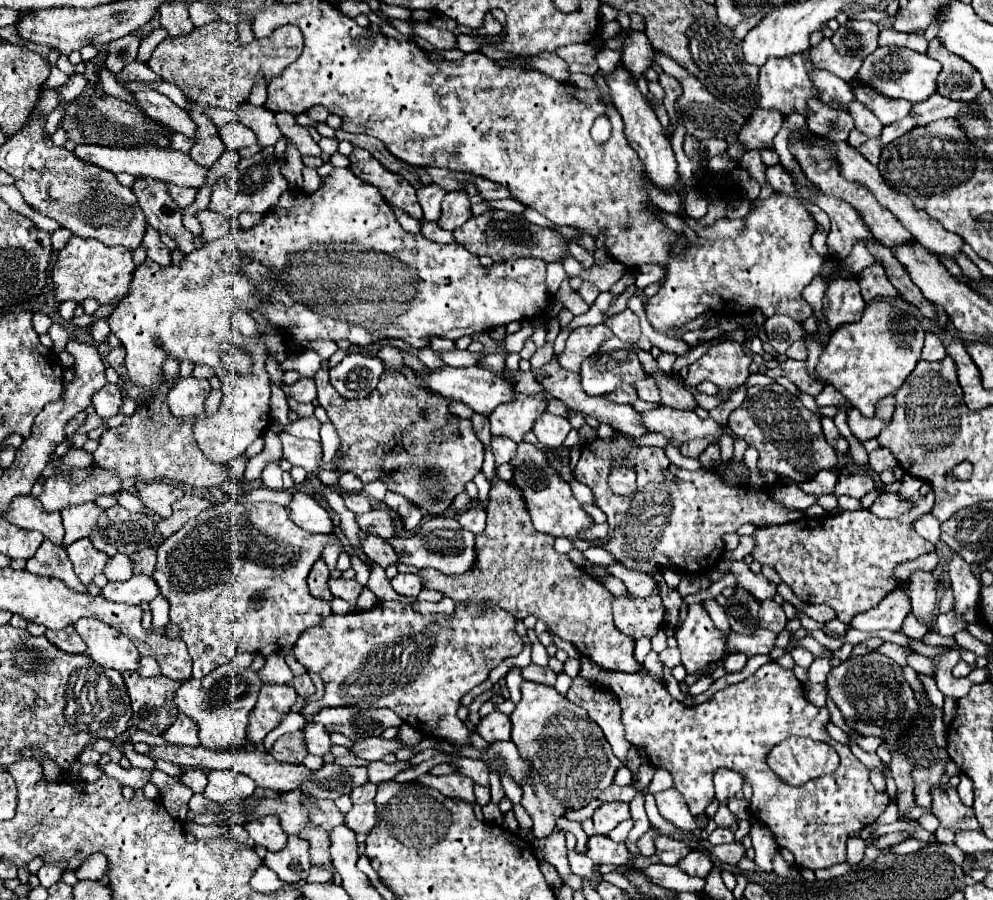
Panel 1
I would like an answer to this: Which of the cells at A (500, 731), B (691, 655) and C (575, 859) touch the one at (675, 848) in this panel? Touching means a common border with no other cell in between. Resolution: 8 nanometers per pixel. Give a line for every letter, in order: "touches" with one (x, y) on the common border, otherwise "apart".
A: apart
B: apart
C: apart

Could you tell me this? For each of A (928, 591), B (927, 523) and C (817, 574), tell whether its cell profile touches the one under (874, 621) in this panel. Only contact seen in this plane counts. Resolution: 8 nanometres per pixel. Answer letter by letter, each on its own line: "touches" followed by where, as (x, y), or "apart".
A: touches (909, 597)
B: apart
C: touches (874, 607)

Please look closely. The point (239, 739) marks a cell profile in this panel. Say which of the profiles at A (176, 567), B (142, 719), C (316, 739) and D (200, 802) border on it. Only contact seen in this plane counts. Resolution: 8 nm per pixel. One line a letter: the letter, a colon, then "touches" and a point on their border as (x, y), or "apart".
A: touches (211, 671)
B: touches (174, 698)
C: apart
D: apart

